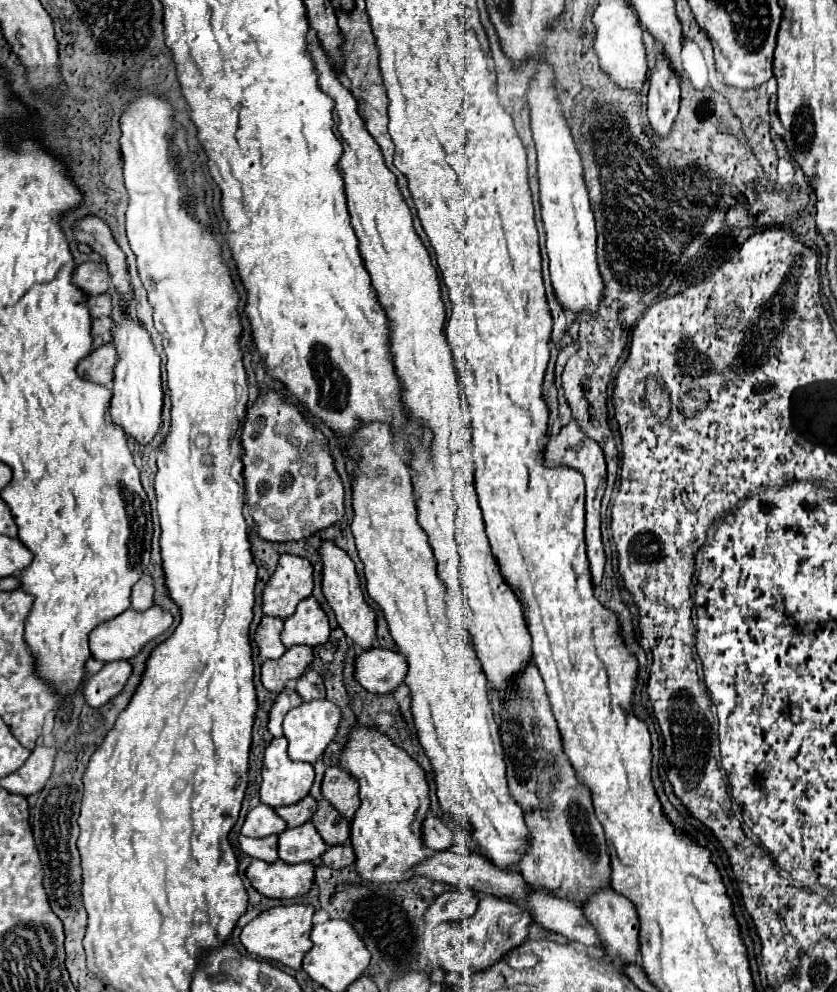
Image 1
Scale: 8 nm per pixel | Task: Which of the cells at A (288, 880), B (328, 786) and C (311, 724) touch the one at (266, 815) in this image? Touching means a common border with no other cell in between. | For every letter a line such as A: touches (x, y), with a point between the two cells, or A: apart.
A: apart
B: apart
C: apart

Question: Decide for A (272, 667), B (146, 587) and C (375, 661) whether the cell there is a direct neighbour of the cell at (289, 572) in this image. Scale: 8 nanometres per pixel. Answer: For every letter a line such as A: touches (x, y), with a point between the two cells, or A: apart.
A: apart
B: apart
C: apart

